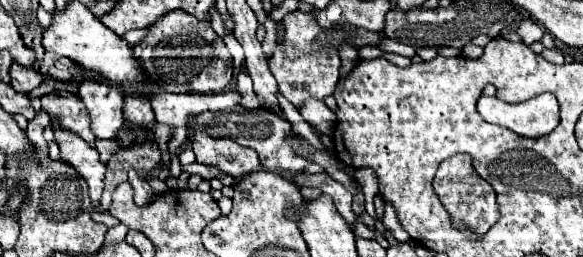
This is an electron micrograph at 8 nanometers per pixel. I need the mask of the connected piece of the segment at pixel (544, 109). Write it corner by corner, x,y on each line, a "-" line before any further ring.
542,92
520,104
506,104
492,96
480,96
476,108
484,120
506,126
526,138
542,138
560,122
558,100
550,92

